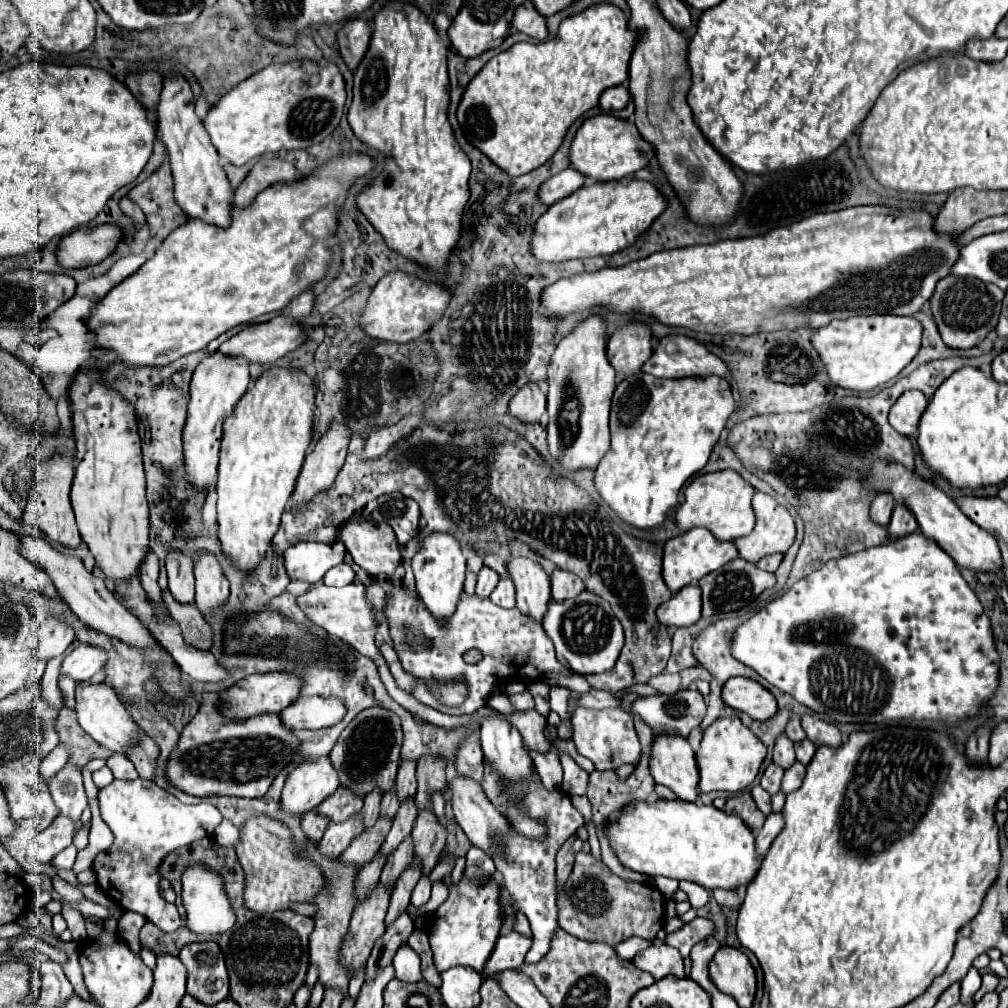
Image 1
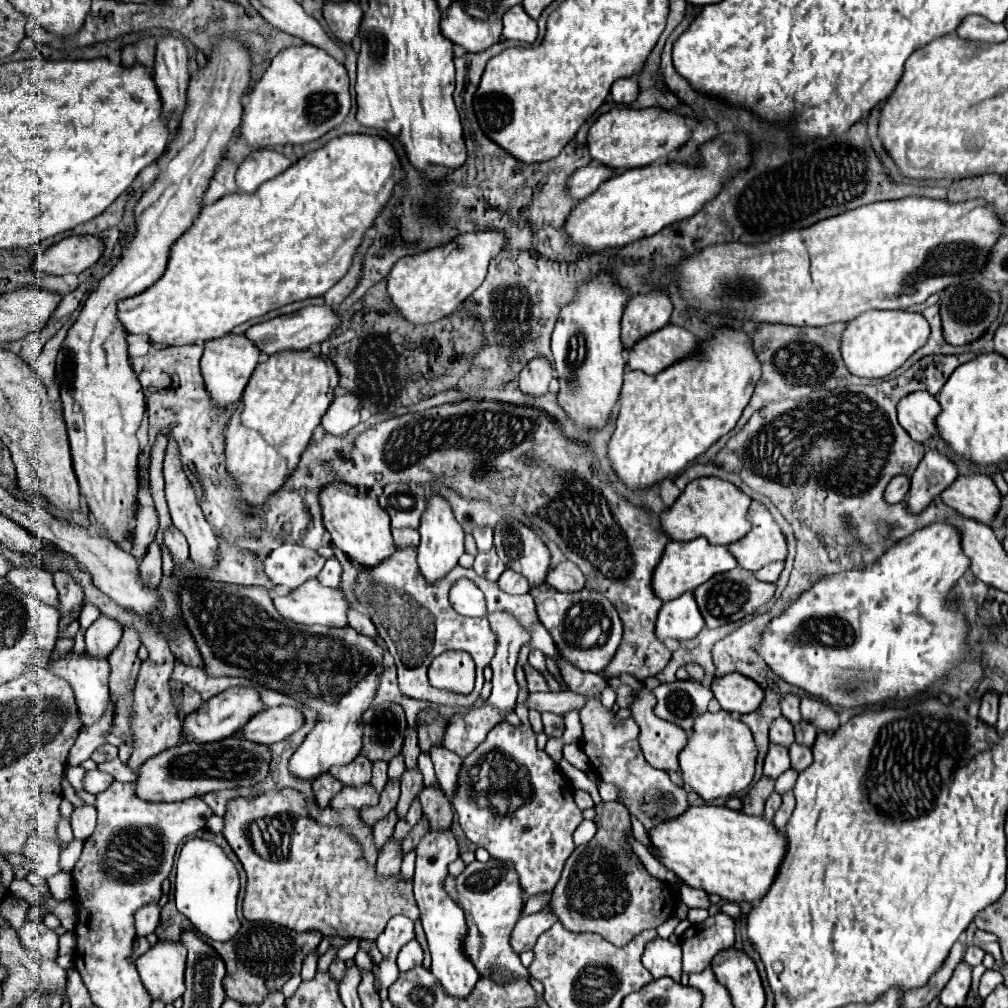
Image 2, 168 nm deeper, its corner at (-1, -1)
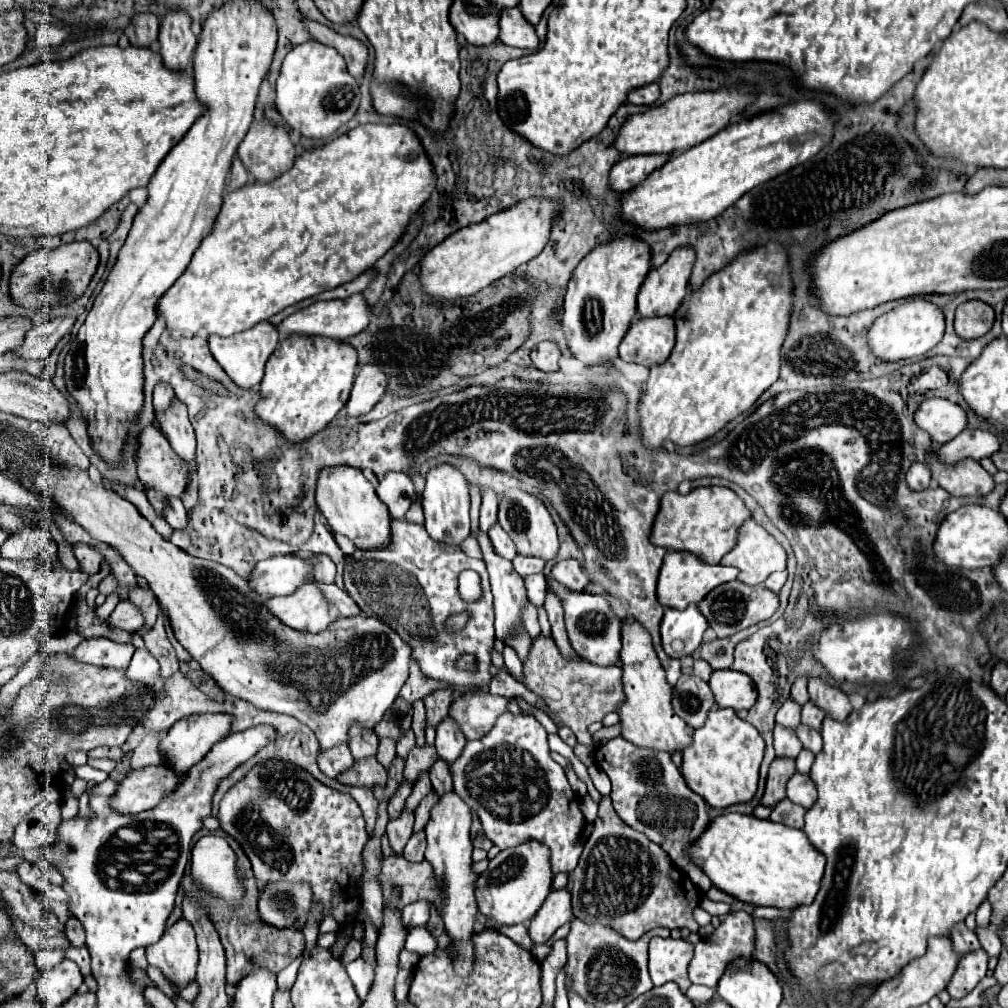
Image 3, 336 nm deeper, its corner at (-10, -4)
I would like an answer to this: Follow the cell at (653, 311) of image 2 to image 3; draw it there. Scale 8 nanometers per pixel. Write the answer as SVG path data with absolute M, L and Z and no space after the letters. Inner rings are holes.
M685 245L685 247L677 247L661 267L651 269L639 289L639 295L637 295L639 317L661 317L661 315L671 317L671 315L675 315L679 303L687 295L687 283L689 283L693 263L695 263L695 251Z

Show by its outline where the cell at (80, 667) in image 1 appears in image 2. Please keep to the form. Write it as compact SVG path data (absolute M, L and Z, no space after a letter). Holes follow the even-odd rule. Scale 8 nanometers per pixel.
M100 616L84 634L86 654L92 658L108 658L122 638L122 628L114 624L114 620Z

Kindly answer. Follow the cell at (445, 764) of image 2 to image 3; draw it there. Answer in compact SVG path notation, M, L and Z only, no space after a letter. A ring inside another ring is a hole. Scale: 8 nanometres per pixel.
M445 717L437 725L437 737L435 737L435 749L439 757L445 759L447 763L453 763L461 755L463 747L465 747L463 731L451 717Z

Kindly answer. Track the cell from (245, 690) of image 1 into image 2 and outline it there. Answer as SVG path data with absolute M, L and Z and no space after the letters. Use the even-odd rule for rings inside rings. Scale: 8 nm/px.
M232 686L232 688L216 694L214 698L206 700L196 712L186 716L184 726L182 726L182 740L202 740L202 742L224 740L226 736L232 736L234 732L238 732L252 716L256 716L262 710L264 710L264 702L254 688Z

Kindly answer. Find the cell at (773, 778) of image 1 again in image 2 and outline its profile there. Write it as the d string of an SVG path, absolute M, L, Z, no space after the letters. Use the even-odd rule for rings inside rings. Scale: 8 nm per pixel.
M770 744L768 756L764 760L764 776L776 780L780 774L784 774L790 768L790 758L788 758L788 750L782 746L774 746Z

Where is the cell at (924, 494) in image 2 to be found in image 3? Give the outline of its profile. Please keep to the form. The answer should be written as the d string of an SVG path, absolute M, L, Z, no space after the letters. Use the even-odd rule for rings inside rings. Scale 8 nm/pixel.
M965 429L955 439L947 441L939 447L939 457L943 463L951 465L951 463L957 463L965 457L979 461L983 457L991 457L999 449L1001 449L999 439L991 431Z

